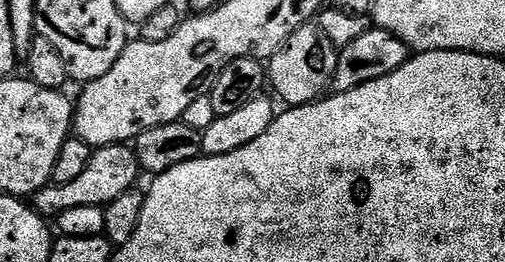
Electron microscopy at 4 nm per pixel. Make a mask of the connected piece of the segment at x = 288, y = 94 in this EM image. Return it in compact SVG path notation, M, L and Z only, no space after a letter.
M306 26L295 30L295 34L291 34L284 46L267 61L267 84L271 92L273 88L272 95L290 108L313 104L322 99L333 87L338 51L331 38L327 38L319 27Z

